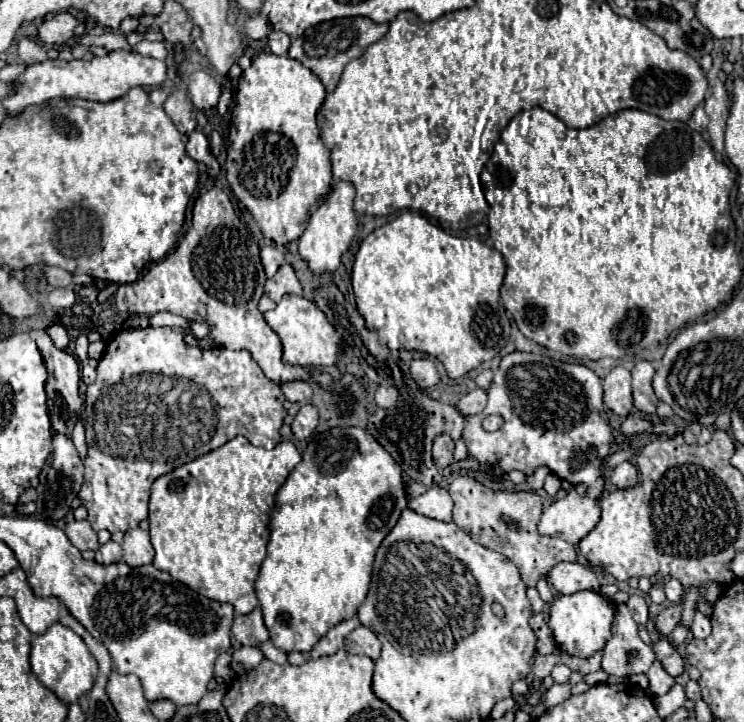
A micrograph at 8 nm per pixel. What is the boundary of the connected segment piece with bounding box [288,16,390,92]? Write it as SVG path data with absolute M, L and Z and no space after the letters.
M354 16L354 18L336 18L336 20L328 20L322 24L316 24L312 28L308 28L300 38L296 38L290 44L290 58L300 60L308 70L312 70L324 84L326 92L334 92L342 70L348 62L360 58L364 54L364 50L374 44L376 40L380 40L386 32L388 32L388 22L384 24L376 24L370 18L364 16Z

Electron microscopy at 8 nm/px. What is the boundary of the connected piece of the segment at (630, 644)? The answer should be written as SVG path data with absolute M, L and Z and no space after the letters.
M626 604L616 606L616 632L602 648L602 670L610 676L632 676L648 672L656 660L654 650L642 642L638 624Z

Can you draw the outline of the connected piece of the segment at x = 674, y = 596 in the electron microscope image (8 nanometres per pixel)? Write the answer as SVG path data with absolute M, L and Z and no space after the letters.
M670 580L670 582L664 584L664 592L666 592L668 600L680 600L680 596L684 592L684 586L678 580Z

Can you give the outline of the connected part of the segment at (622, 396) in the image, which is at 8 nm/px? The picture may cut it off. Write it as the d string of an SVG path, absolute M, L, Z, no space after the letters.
M614 366L610 374L602 380L602 384L604 384L604 406L620 418L628 416L634 410L630 392L630 372L622 366Z

